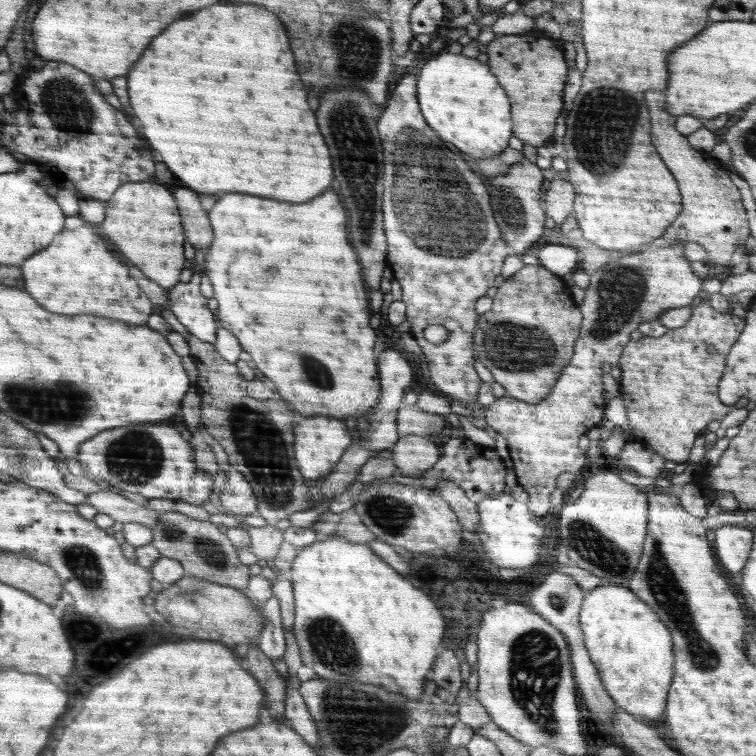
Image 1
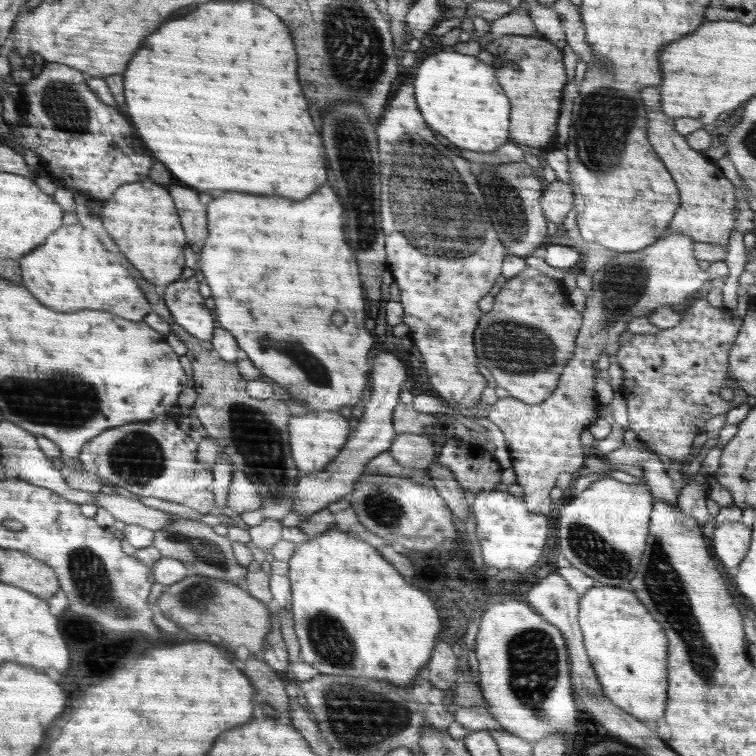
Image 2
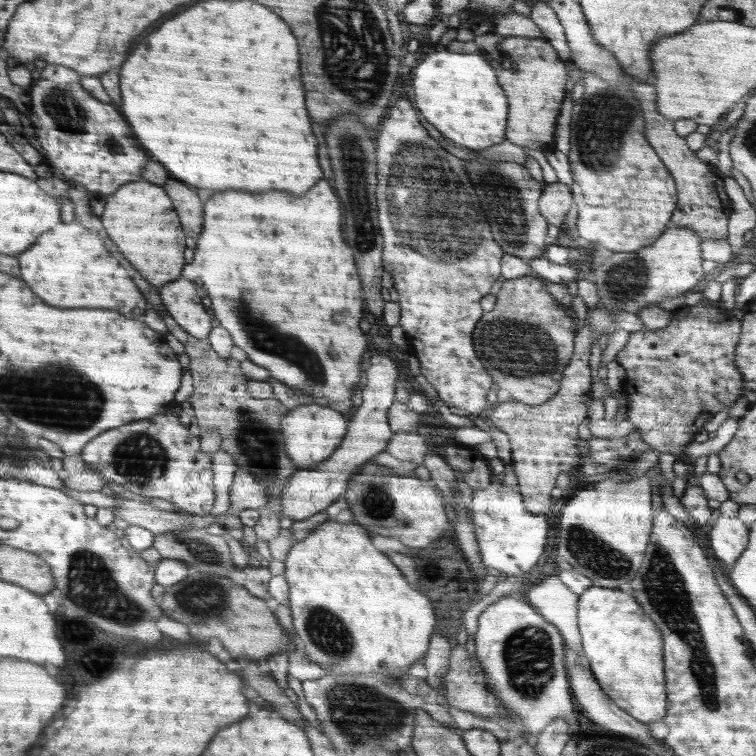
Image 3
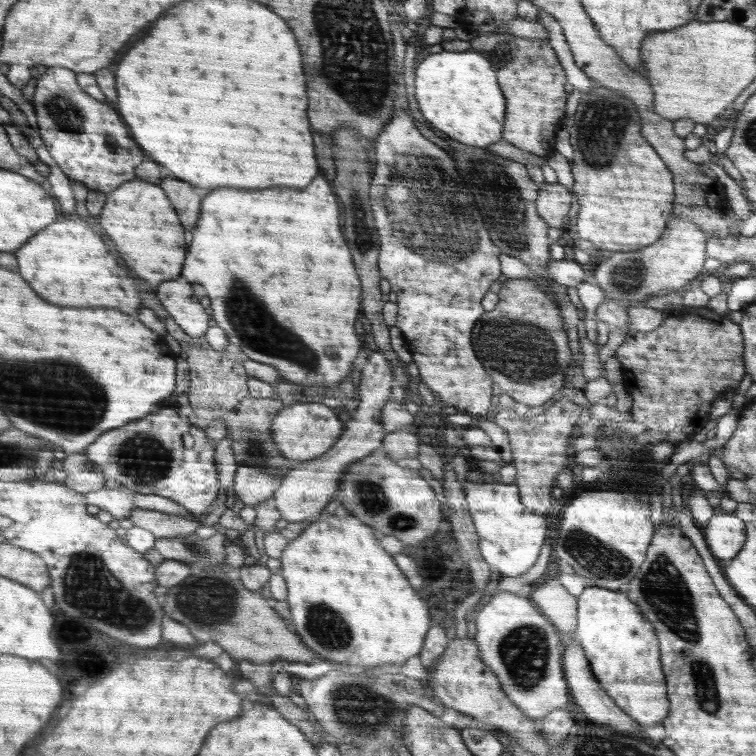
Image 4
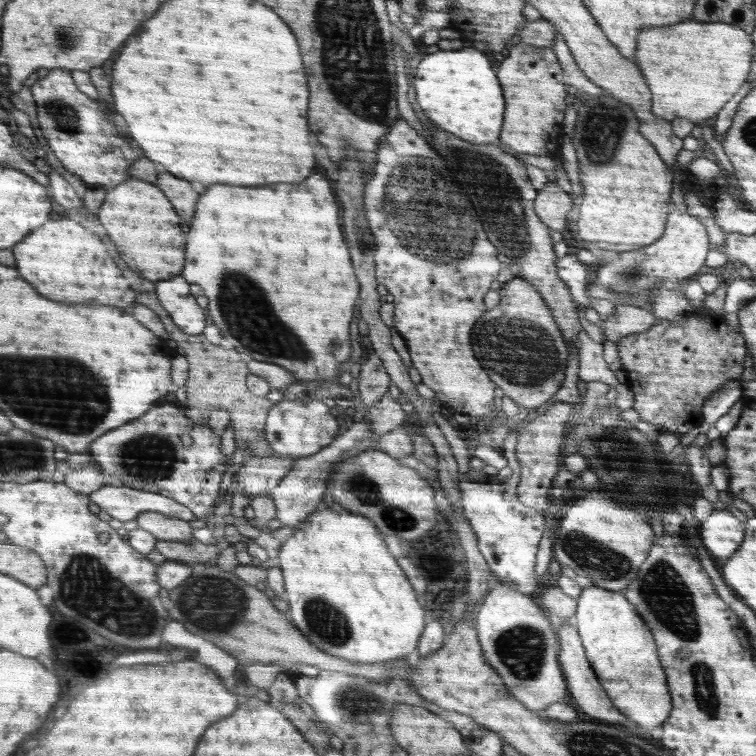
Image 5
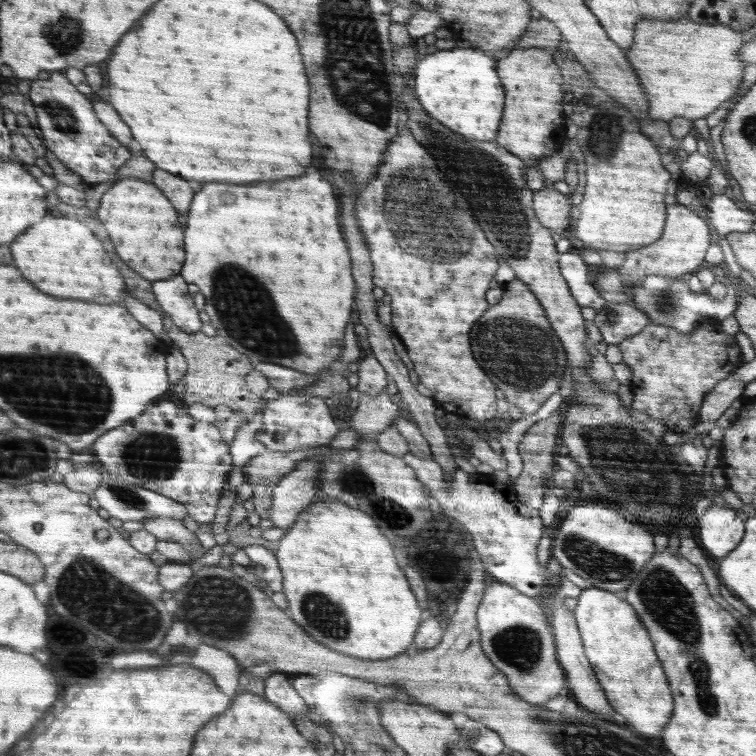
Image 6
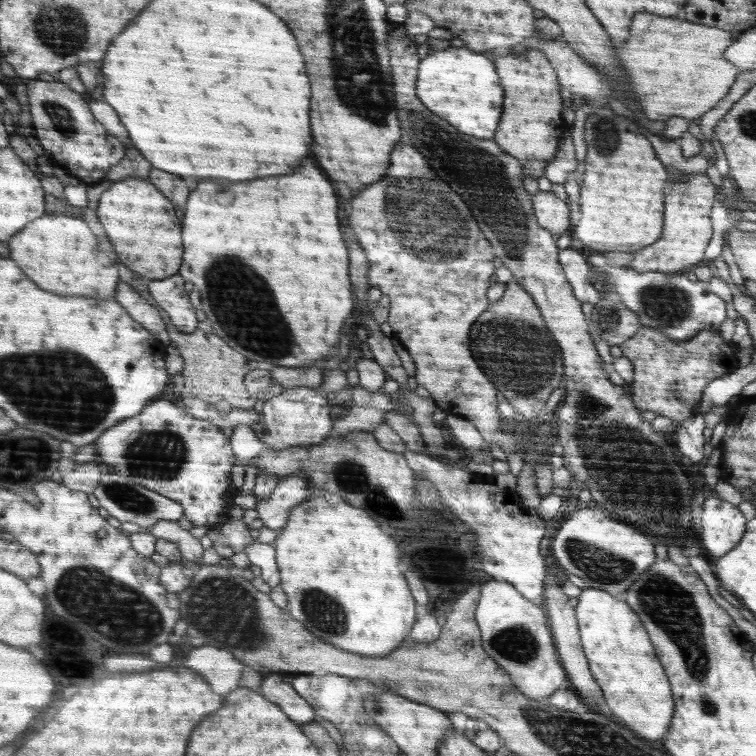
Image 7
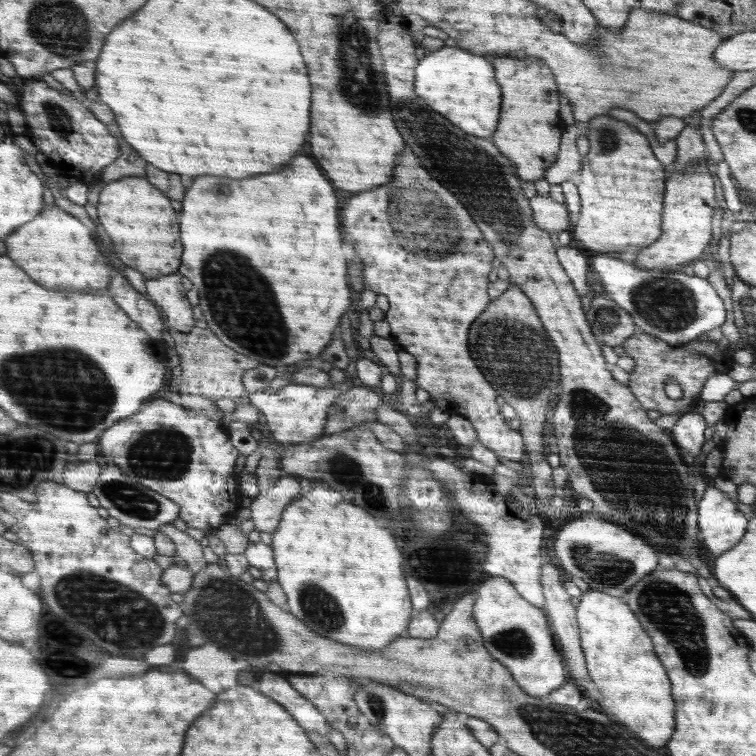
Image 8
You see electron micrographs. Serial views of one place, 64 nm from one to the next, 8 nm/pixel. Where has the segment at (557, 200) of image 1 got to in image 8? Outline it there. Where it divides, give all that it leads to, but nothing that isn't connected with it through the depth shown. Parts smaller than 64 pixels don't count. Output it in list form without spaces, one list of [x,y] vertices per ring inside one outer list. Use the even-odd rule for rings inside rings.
[[[536,195],[530,200],[532,210],[535,210],[535,225],[542,230],[553,234],[560,234],[566,230],[568,224],[568,212],[566,205],[556,202],[550,196]]]

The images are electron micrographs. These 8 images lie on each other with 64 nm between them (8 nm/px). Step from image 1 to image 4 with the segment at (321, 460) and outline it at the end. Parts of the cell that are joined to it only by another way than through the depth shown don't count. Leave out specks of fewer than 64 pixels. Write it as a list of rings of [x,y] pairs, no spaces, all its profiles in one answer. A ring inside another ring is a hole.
[[[296,402],[284,406],[274,415],[271,426],[273,439],[280,452],[291,463],[311,461],[327,453],[343,434],[342,421],[332,412],[332,408],[317,402]]]

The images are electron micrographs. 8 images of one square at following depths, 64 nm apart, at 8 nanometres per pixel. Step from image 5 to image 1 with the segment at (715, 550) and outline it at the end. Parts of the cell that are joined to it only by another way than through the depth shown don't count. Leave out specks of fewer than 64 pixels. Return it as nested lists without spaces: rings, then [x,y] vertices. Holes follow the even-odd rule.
[[[726,524],[715,529],[716,554],[722,566],[741,585],[741,573],[747,565],[752,550],[752,530]]]

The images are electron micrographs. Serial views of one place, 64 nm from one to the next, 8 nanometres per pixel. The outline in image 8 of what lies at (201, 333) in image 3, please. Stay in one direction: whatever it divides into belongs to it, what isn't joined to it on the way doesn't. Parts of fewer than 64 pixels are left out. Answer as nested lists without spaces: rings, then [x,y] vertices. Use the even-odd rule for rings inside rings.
[[[182,274],[146,280],[146,285],[147,295],[166,312],[166,320],[171,327],[190,333],[198,326],[199,321],[194,316],[194,306],[188,300]]]

